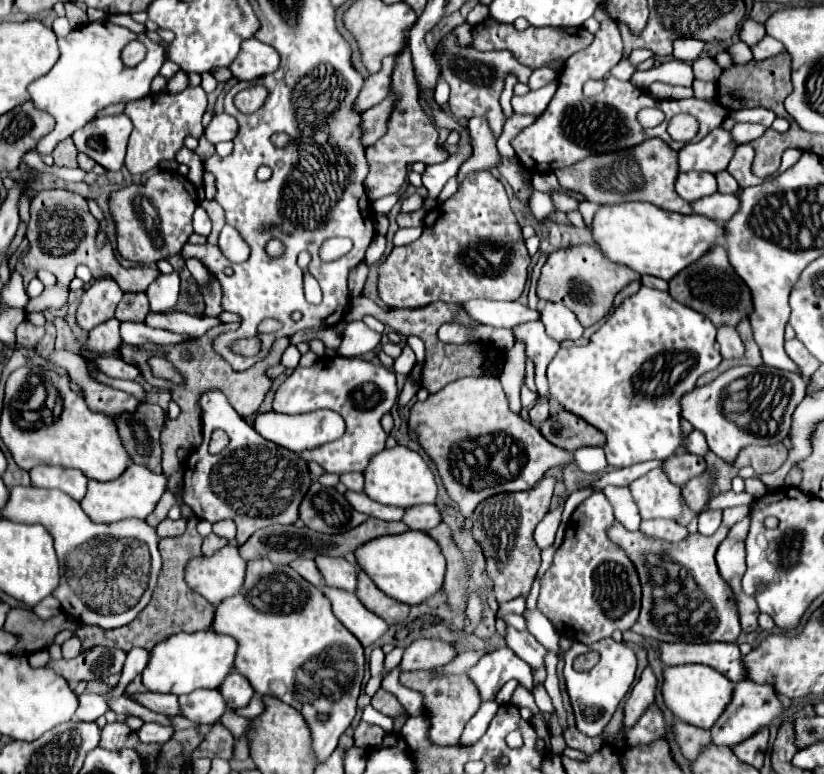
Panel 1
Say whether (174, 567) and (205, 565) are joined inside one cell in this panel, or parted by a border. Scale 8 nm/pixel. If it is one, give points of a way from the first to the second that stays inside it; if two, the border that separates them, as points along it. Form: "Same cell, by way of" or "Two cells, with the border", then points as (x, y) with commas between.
Two cells, with the border (202, 555), (193, 557), (187, 563), (184, 572), (186, 584), (194, 592), (204, 596), (215, 607)

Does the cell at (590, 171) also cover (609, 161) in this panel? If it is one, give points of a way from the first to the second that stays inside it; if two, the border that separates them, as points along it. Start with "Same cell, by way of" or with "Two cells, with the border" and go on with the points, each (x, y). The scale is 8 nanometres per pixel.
Same cell, by way of (597, 162)

